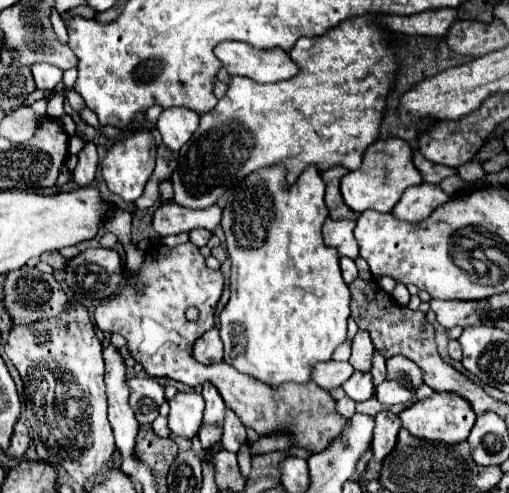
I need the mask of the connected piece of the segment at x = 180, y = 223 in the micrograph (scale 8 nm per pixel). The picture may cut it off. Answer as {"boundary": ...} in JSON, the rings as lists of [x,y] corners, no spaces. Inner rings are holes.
{"boundary":[[[173,201],[163,203],[155,209],[151,225],[161,235],[177,235],[183,231],[191,231],[195,227],[203,227],[207,231],[213,231],[221,223],[221,207],[211,205],[207,209],[185,209]]]}

